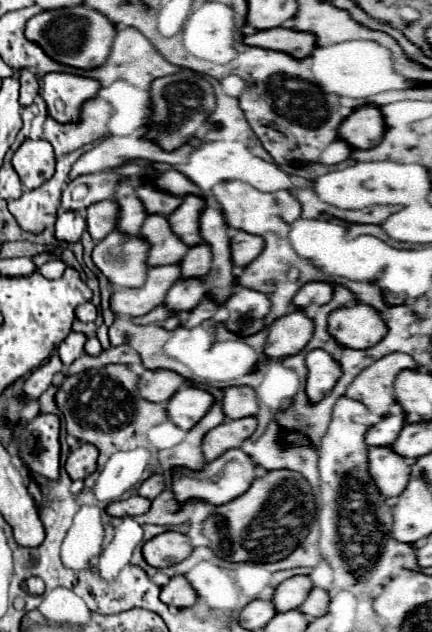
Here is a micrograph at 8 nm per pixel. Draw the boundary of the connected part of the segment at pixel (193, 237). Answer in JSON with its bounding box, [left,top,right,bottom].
[168,195,206,245]

